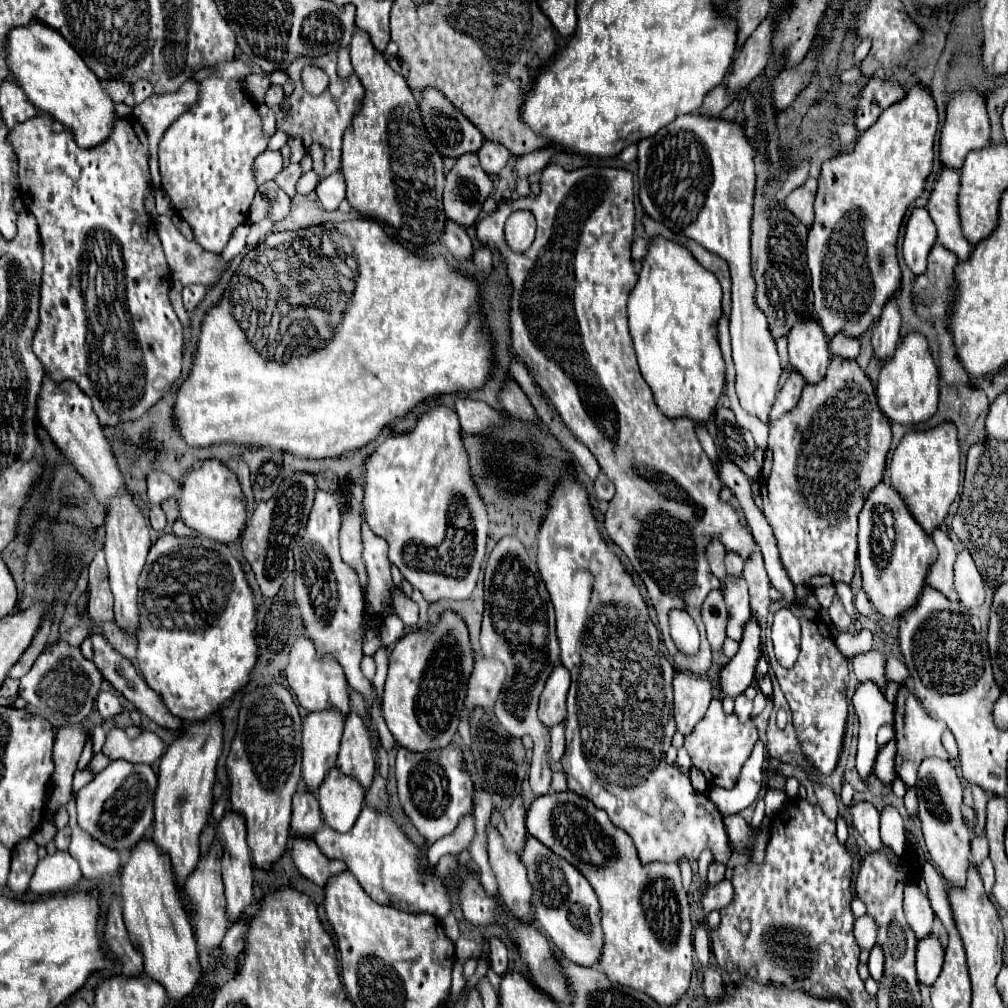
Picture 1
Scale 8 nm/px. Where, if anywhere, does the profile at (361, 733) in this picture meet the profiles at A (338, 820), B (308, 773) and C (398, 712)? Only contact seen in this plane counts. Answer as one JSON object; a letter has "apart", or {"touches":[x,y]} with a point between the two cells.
{"A":{"touches":[350,776]},"B":{"touches":[339,741]},"C":"apart"}

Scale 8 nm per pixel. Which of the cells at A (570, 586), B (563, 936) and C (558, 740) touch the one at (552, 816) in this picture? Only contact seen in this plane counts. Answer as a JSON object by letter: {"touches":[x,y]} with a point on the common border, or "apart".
{"A":{"touches":[612,823]},"B":{"touches":[584,878]},"C":"apart"}

